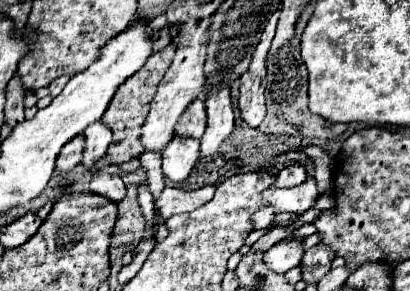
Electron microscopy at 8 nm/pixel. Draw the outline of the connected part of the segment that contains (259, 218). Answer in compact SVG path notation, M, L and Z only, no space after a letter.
M265 207L265 209L257 209L257 213L253 213L253 223L255 229L259 231L269 231L271 223L273 223L273 207Z

